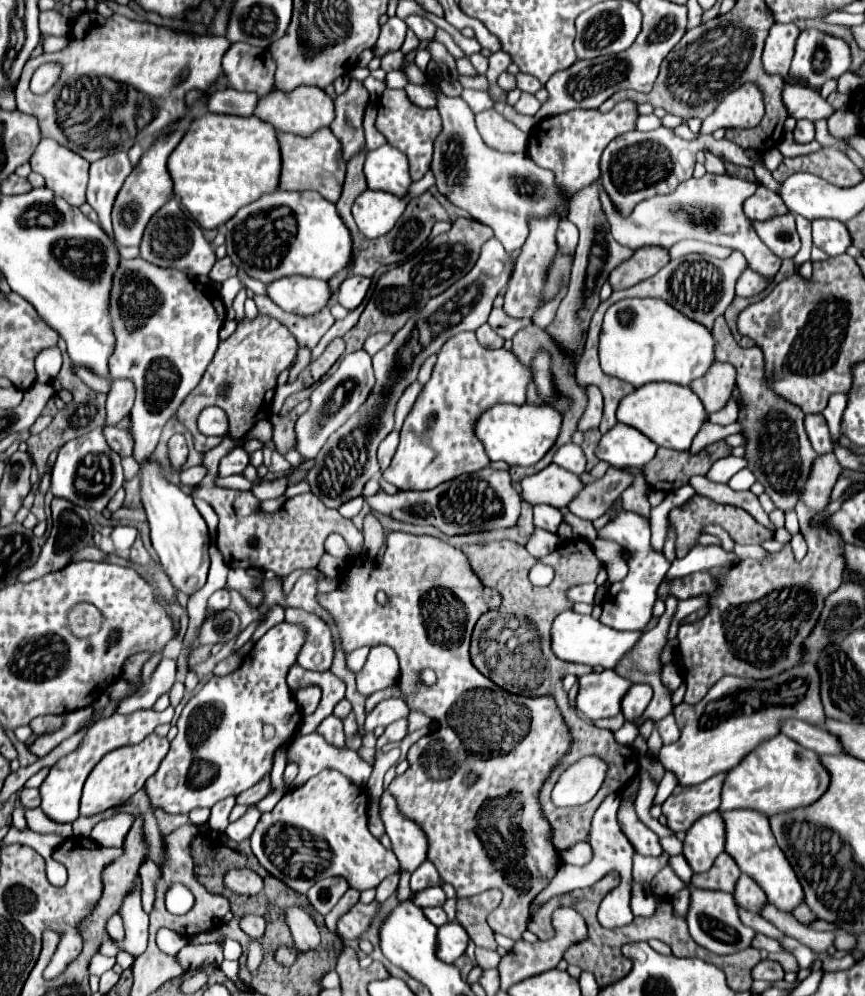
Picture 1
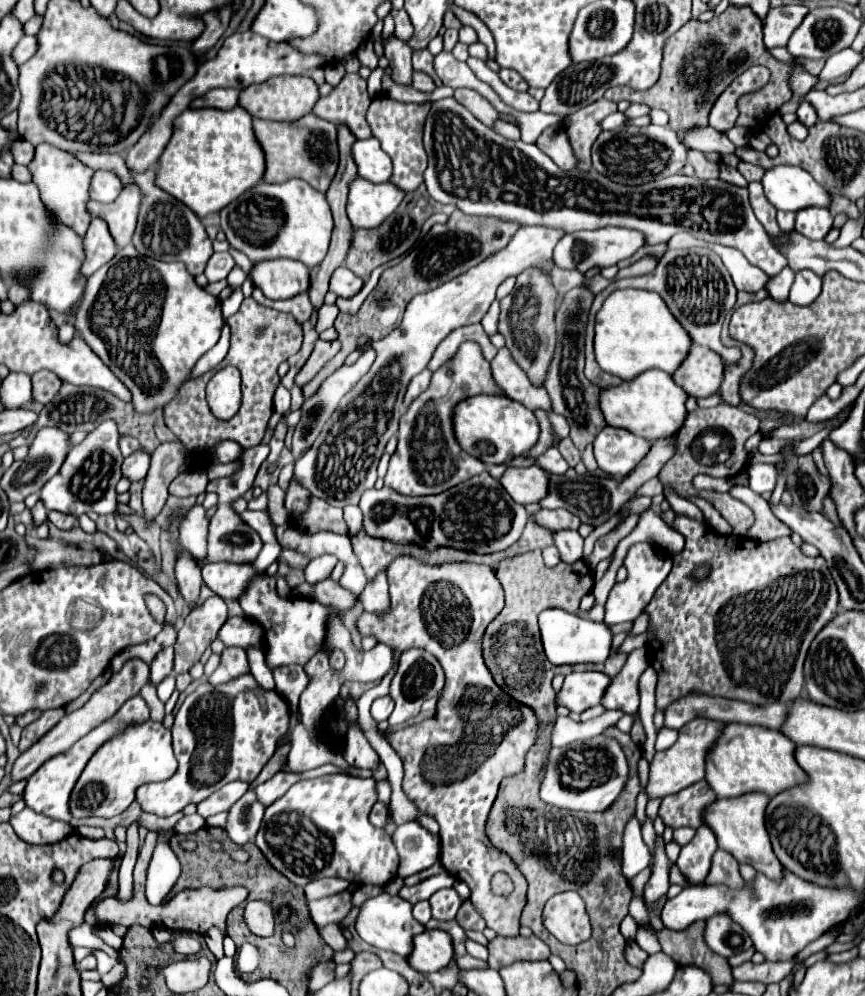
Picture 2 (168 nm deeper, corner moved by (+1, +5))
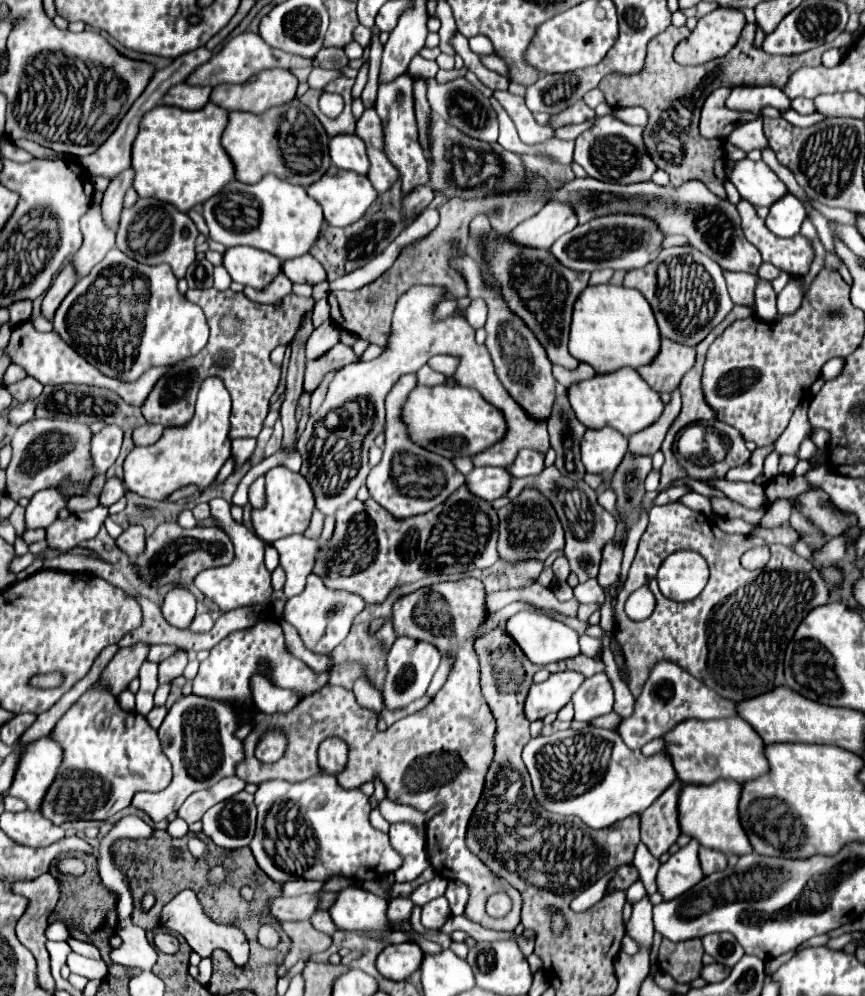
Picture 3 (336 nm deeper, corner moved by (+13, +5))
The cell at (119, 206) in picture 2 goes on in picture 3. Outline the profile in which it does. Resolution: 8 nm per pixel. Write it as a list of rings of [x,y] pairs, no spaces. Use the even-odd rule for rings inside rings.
[[[90,206],[90,210],[80,220],[80,230],[84,244],[72,258],[78,280],[88,276],[88,272],[106,256],[106,252],[114,248],[114,232],[104,228],[104,220],[100,220],[100,206]]]

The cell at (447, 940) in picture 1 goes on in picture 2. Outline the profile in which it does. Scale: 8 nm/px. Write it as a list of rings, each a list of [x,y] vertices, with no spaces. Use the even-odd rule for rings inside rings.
[[[426,930],[414,938],[412,956],[408,962],[418,972],[436,972],[454,958],[454,940],[446,930]]]

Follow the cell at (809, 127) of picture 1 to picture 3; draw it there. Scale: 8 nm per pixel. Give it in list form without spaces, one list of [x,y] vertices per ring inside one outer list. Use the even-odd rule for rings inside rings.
[[[794,98],[794,100],[792,100],[792,108],[794,108],[798,114],[814,114],[814,112],[816,112],[814,100],[810,100],[810,98]]]

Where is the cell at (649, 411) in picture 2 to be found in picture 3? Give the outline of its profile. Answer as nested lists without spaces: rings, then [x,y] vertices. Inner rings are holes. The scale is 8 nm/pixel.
[[[620,368],[618,372],[596,374],[590,380],[576,382],[568,388],[568,400],[572,410],[576,412],[576,418],[586,428],[610,426],[620,434],[624,434],[626,438],[652,424],[652,420],[658,420],[664,406],[660,394],[652,390],[644,380],[640,380],[634,368]]]

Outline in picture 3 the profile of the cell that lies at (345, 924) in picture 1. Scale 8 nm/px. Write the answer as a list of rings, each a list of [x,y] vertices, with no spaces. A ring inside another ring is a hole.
[[[302,894],[292,898],[278,896],[278,898],[272,898],[268,904],[270,904],[270,914],[276,920],[308,920],[316,912],[318,900],[316,896]]]

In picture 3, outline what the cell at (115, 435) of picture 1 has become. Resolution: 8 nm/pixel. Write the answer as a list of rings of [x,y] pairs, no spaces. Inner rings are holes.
[[[208,378],[198,392],[194,418],[184,426],[166,428],[162,438],[152,446],[134,448],[124,462],[124,482],[130,492],[148,500],[166,500],[172,492],[196,486],[200,492],[212,486],[220,468],[230,458],[230,396],[220,380]]]

